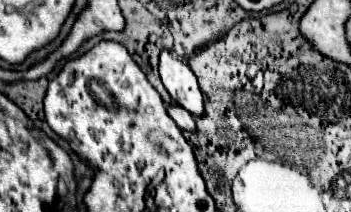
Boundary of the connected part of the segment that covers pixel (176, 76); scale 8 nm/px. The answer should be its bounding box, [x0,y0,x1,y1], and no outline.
[160,49,204,117]

